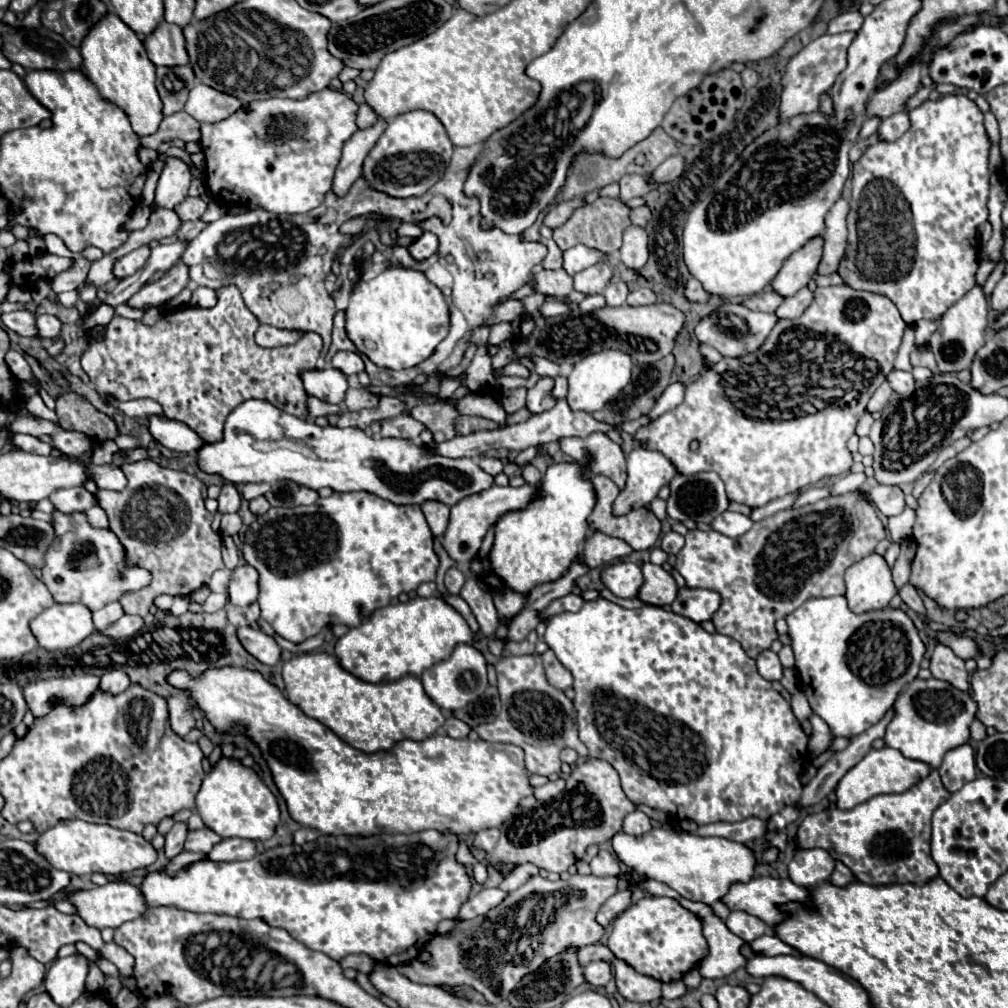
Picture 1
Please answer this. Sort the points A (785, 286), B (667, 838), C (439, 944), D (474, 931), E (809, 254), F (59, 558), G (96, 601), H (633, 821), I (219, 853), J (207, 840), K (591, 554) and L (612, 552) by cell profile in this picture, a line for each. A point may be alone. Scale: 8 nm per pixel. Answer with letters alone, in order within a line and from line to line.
A E
B
C D
F G
H
I
J
K L

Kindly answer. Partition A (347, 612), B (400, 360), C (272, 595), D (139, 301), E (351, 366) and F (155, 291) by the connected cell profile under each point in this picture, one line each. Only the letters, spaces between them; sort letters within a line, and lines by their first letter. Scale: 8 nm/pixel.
A C
B
D F
E

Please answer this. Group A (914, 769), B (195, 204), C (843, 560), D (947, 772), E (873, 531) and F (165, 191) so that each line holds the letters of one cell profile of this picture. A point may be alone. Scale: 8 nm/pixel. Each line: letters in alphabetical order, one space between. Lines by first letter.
A
B
C E
D
F

